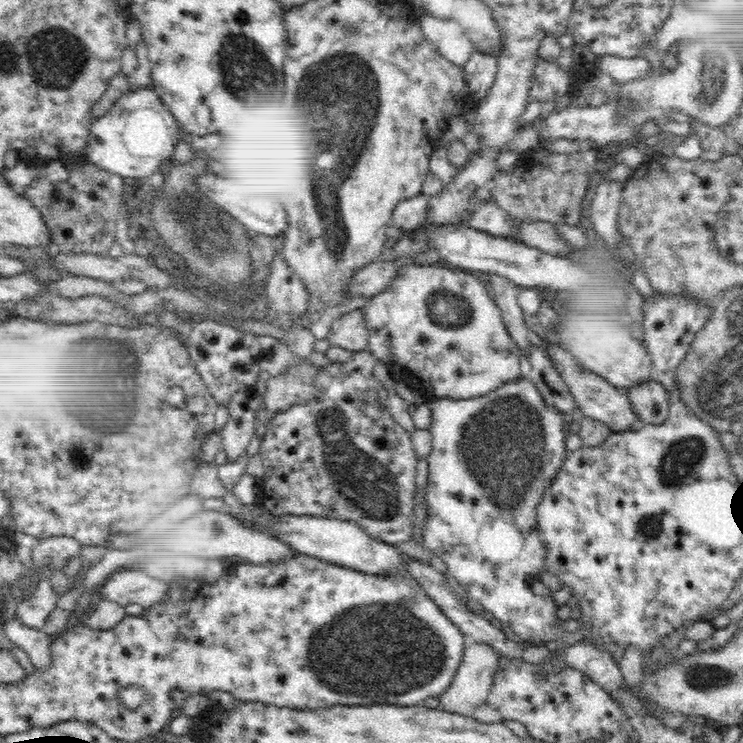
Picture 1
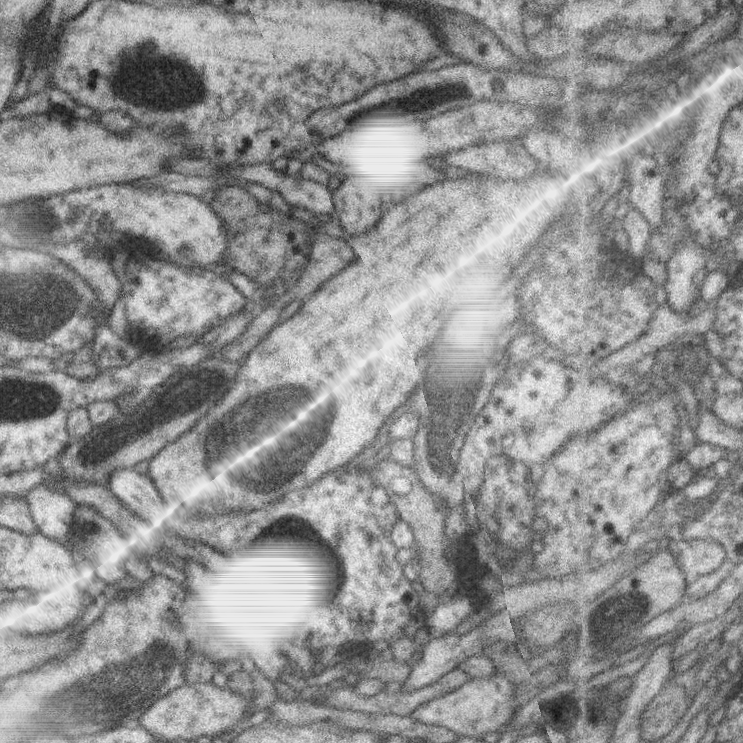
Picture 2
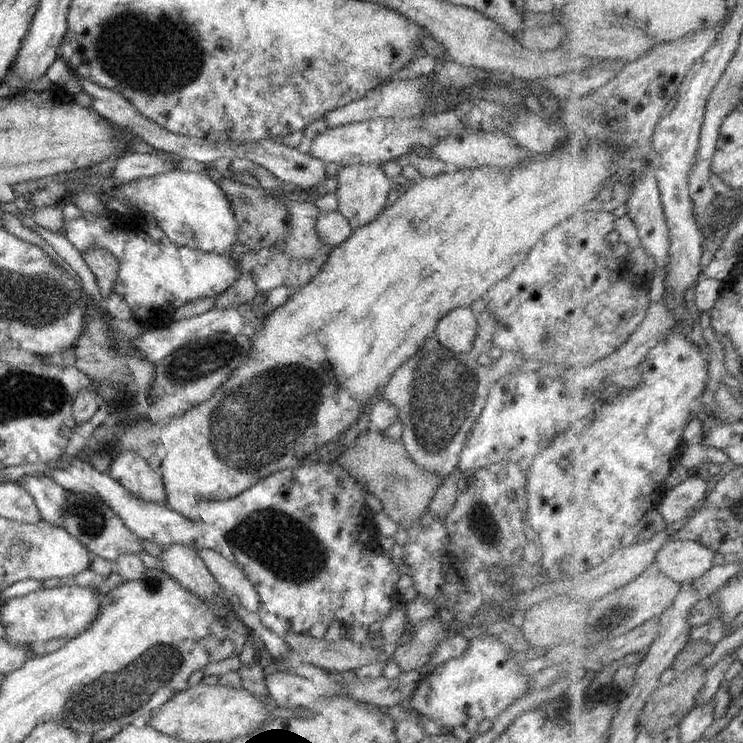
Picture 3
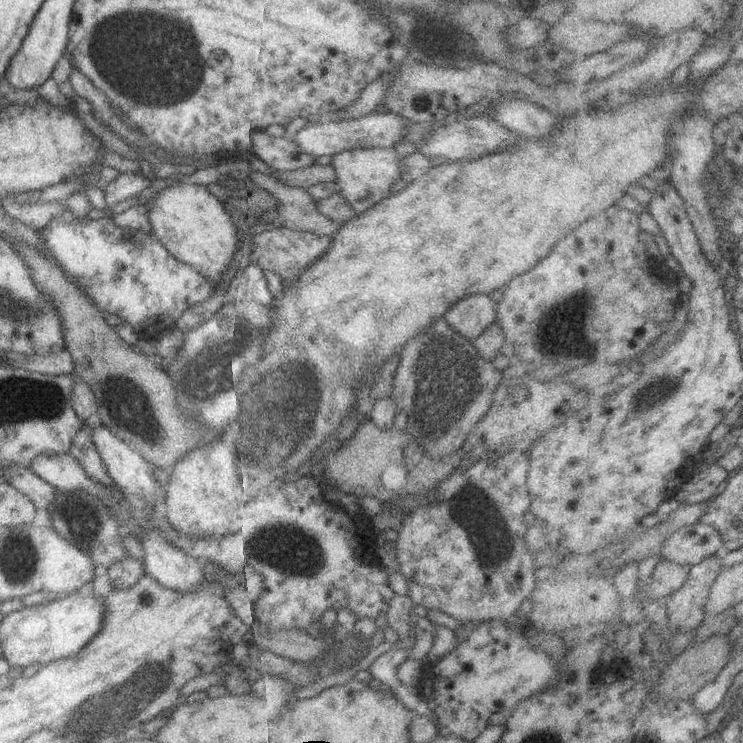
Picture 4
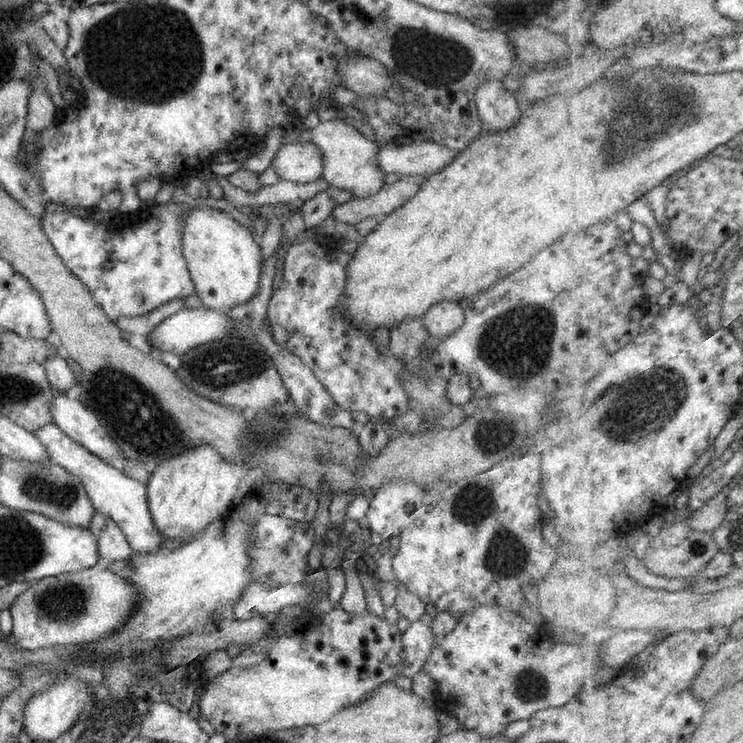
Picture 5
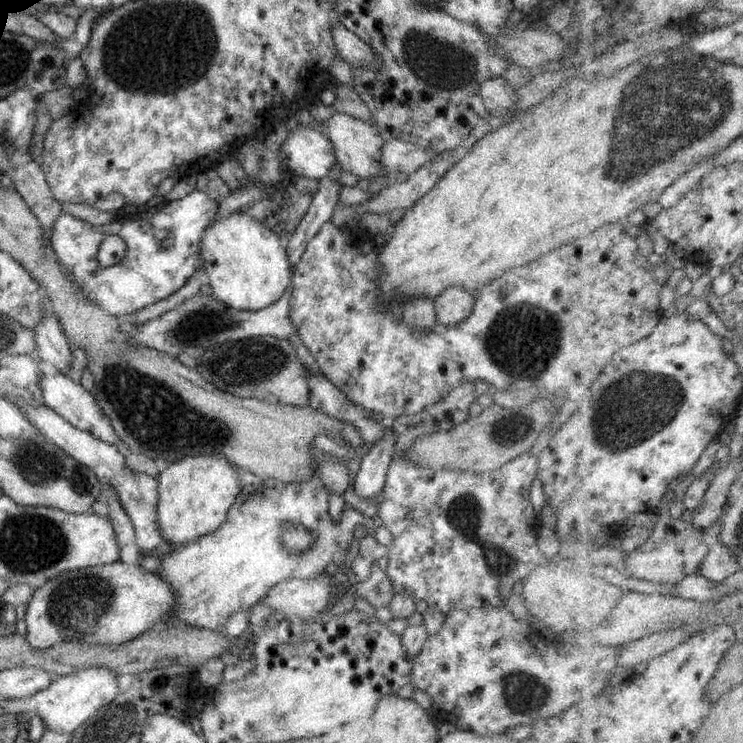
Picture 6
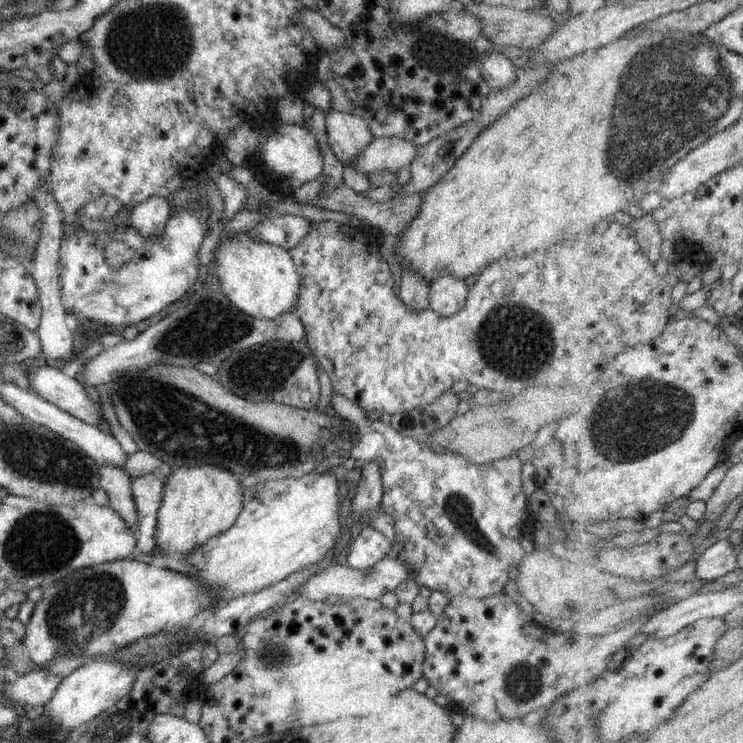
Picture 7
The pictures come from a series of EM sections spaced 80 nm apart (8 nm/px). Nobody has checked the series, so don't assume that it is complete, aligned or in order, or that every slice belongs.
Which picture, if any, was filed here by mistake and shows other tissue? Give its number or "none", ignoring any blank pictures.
1

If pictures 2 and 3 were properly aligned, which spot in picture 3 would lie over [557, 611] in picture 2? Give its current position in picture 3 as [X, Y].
[550, 617]

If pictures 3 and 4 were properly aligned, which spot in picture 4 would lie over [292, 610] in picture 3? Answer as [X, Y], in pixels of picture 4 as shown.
[299, 612]

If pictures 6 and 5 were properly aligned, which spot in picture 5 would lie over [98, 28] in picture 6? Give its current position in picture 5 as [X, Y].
[84, 26]

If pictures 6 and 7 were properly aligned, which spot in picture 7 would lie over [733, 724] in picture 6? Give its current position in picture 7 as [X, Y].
[721, 709]

